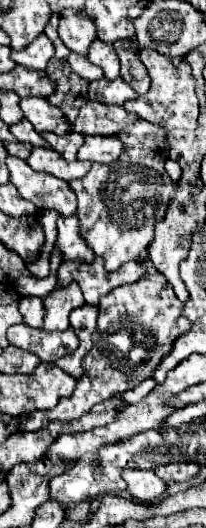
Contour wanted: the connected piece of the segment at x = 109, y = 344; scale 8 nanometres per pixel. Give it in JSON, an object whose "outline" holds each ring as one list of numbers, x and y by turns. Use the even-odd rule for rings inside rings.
{"outline":[[142,251,140,259,146,263,148,271,130,285,122,285,112,289,108,295,104,295,98,303,100,315,98,315,98,331,92,337,92,349,90,353,82,359,84,373,76,383,74,395,64,397,58,401,56,407,46,409,46,411,26,411,18,415,20,429,18,431,38,431,46,427,52,421,74,421,80,419,86,411,90,411,94,405,114,397,116,393,134,389,138,383,150,377,150,371,158,365,158,359,170,351,174,339,178,335,186,333,190,329,190,321,182,317,182,307,184,303,174,295,170,283,162,273,154,269,154,265,144,259,146,253],[120,329,128,333,128,349,120,351]]}

